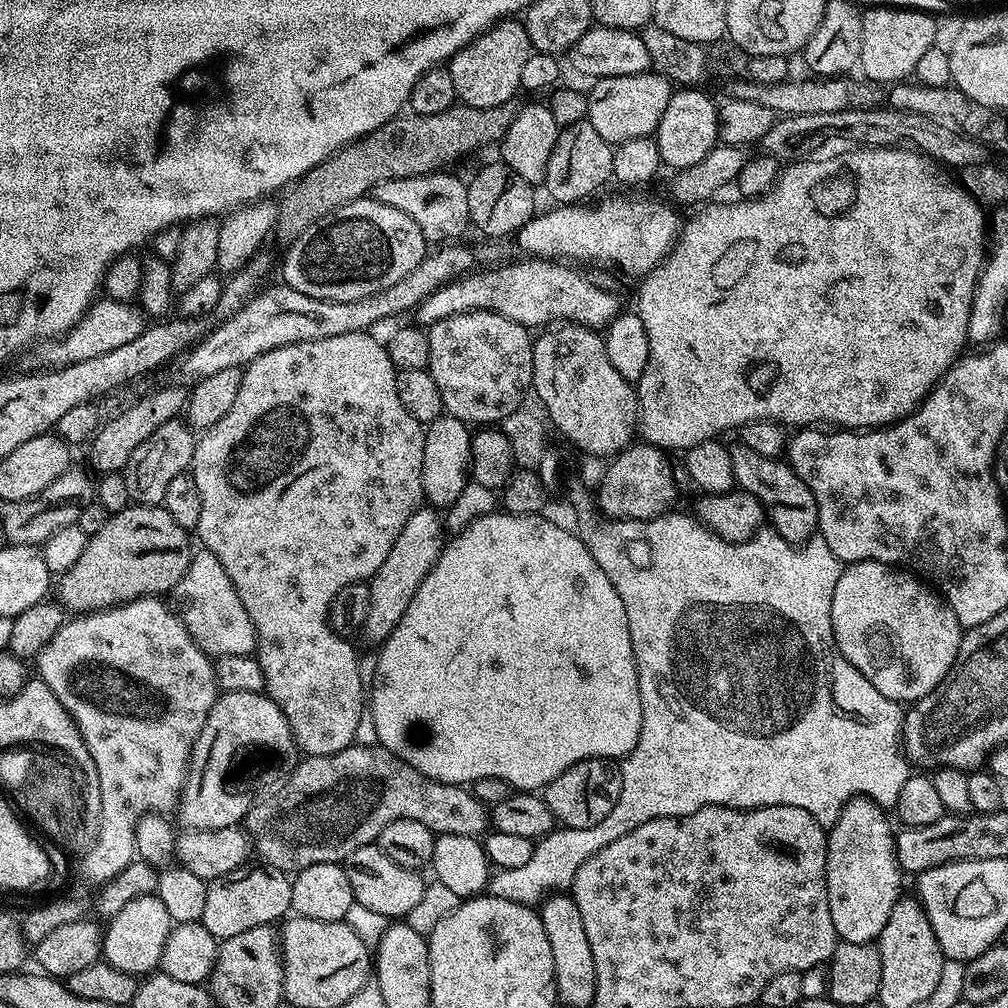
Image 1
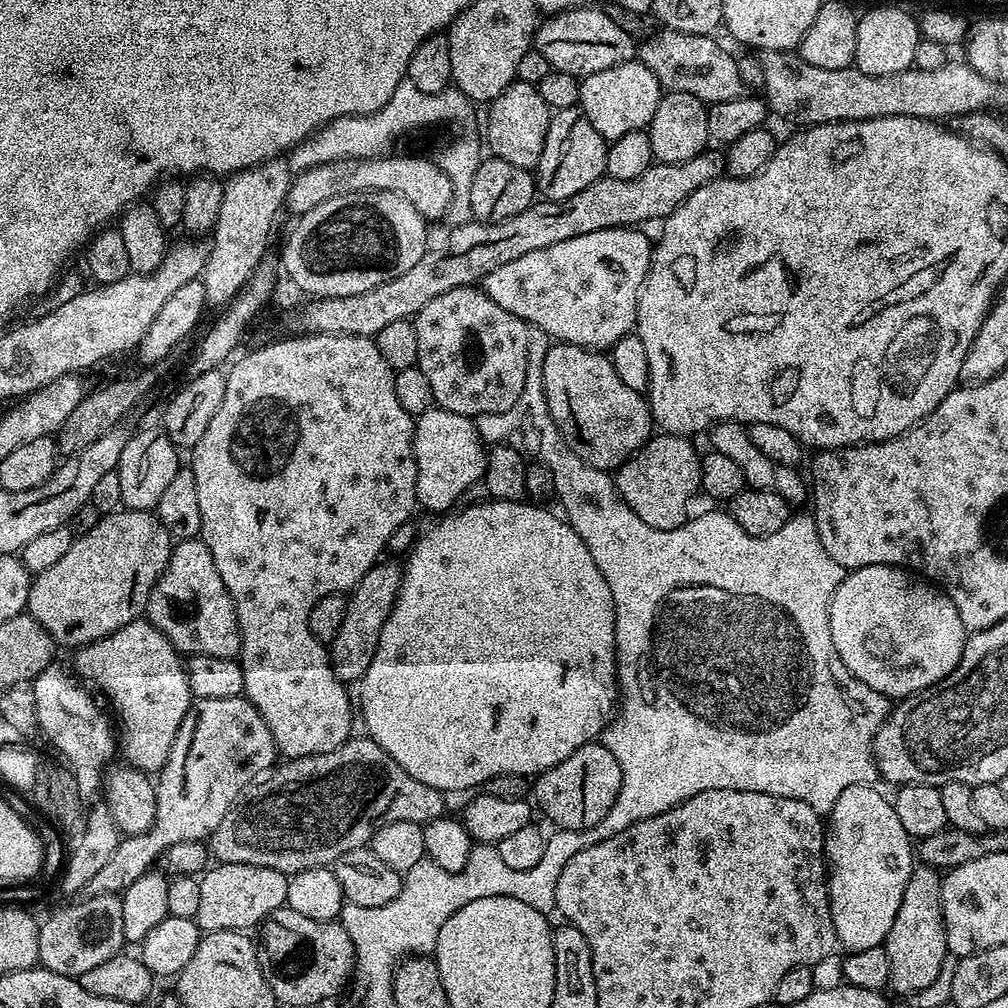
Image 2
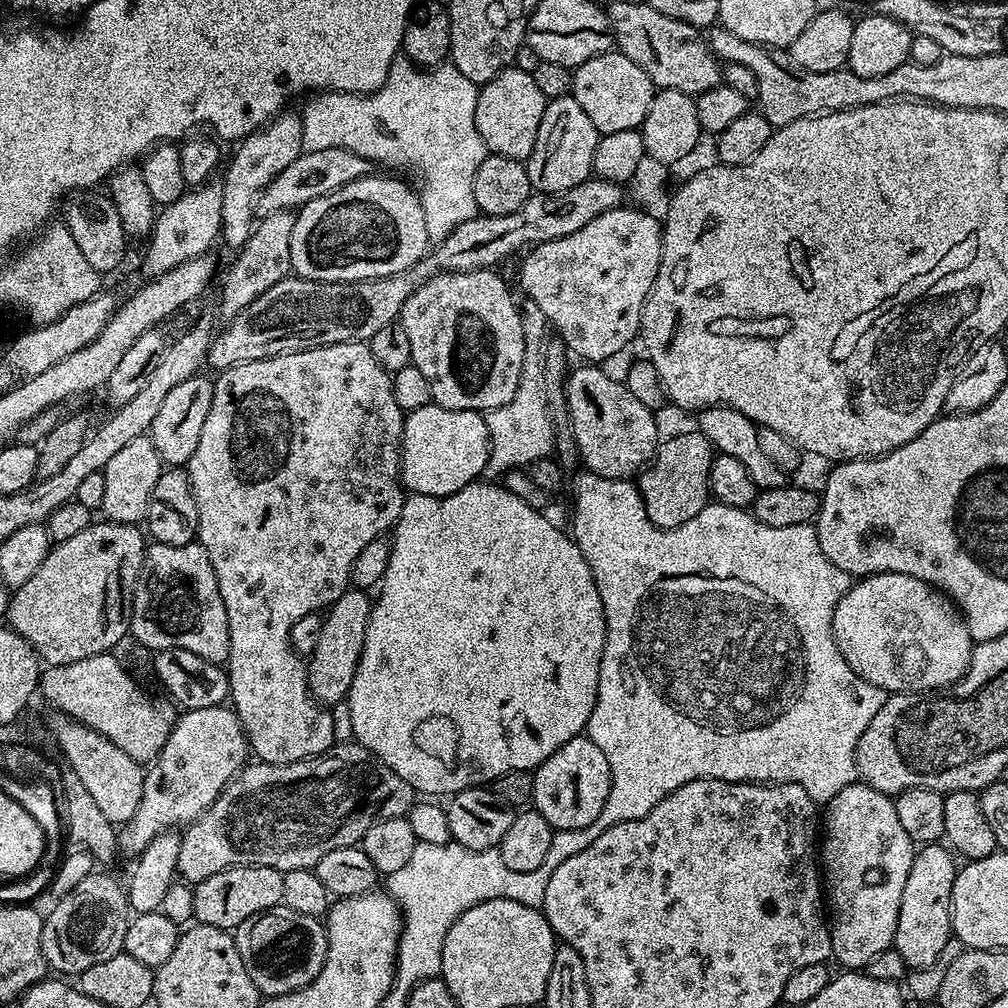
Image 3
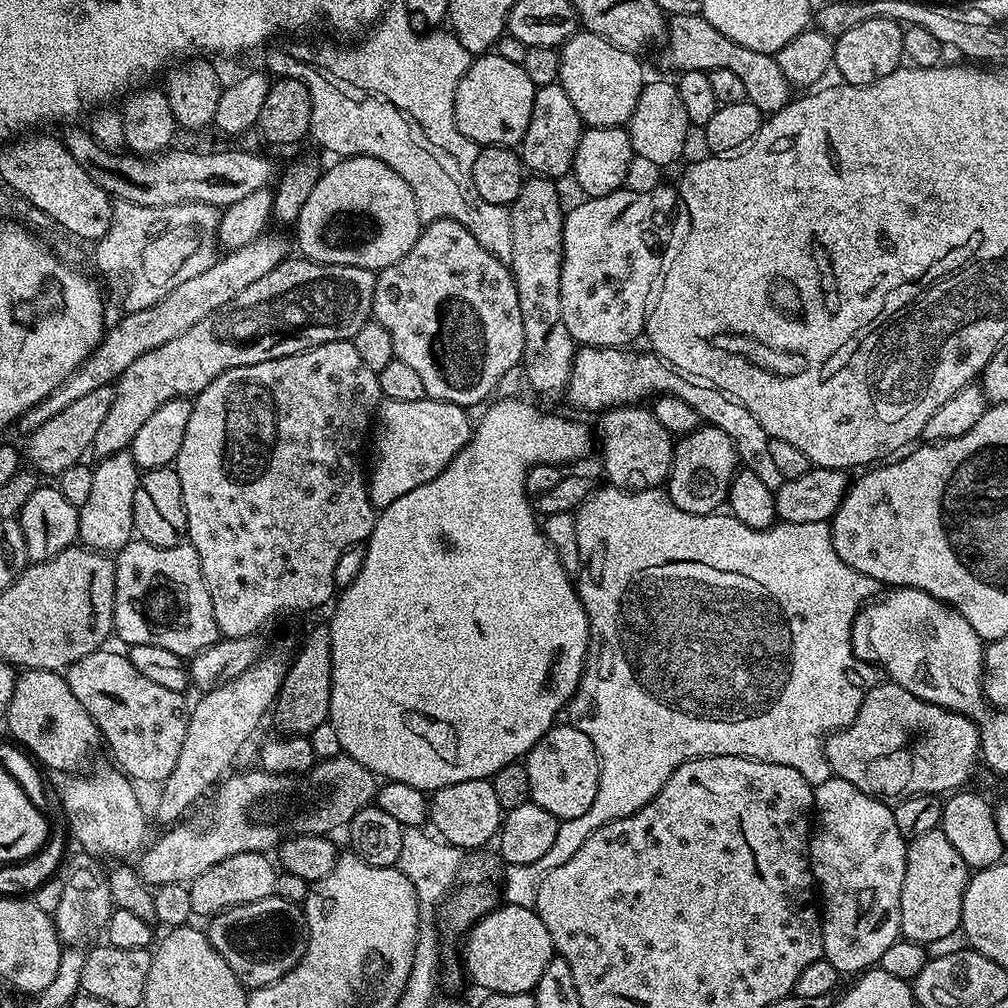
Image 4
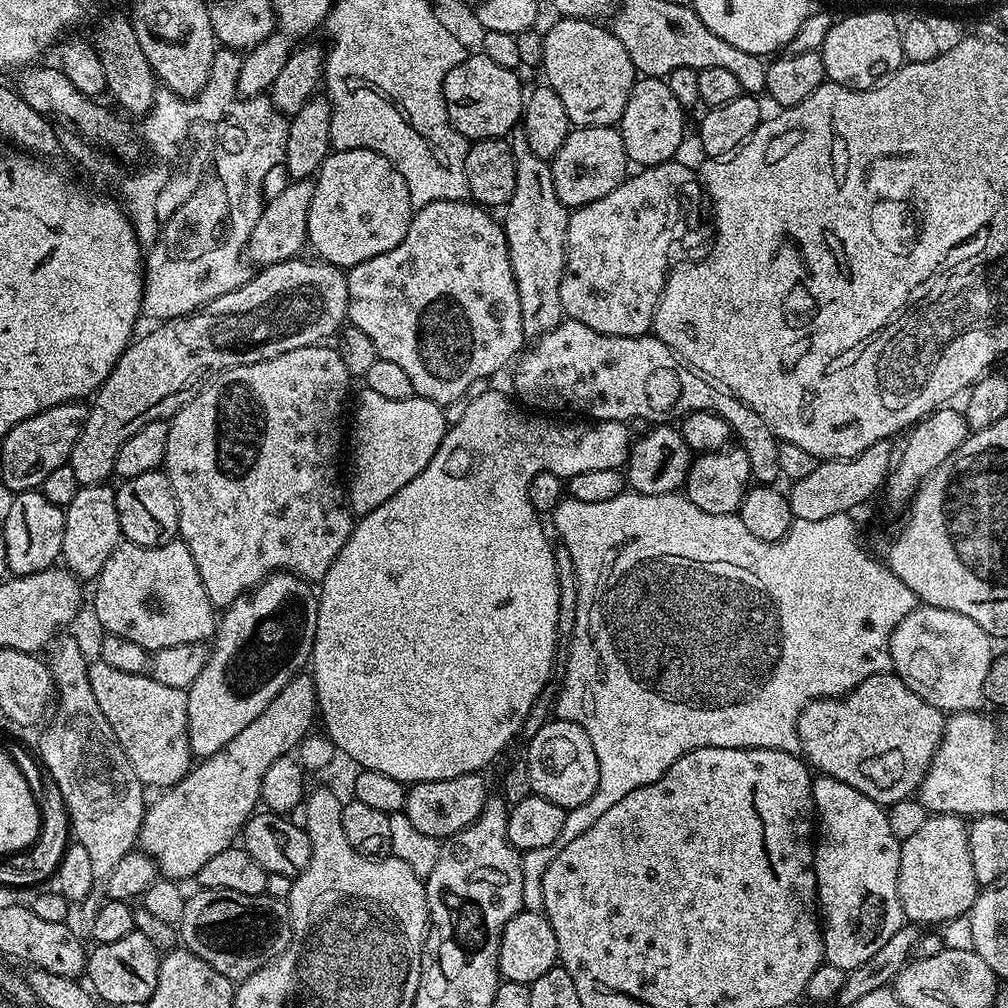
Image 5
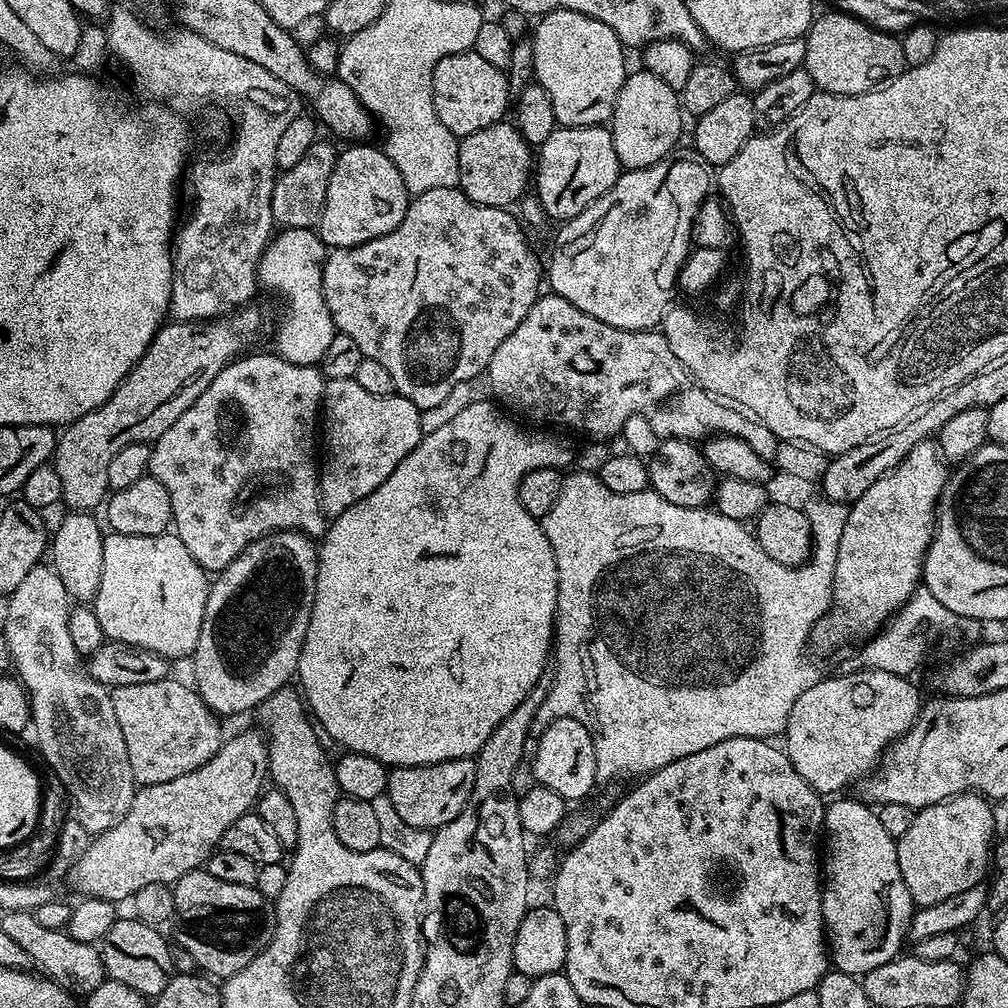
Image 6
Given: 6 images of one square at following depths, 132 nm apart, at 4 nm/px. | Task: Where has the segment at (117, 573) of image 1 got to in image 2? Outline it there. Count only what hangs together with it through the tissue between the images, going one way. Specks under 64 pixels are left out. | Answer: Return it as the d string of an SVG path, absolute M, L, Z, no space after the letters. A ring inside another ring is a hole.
M117 510L101 515L90 530L77 535L70 550L59 562L35 573L28 592L27 615L36 619L50 634L53 645L79 650L98 642L126 626L131 620L141 619L148 607L148 595L156 580L168 565L174 538L163 526L160 517L148 510Z

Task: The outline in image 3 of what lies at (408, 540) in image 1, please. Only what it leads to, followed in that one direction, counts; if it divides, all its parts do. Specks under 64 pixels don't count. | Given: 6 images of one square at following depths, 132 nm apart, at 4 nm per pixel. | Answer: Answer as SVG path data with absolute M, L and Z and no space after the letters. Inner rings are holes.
M352 586L323 613L322 634L318 634L318 644L306 660L308 690L319 704L333 706L347 697L354 682L358 658L362 658L362 642L366 642L366 626L373 603L371 595L367 596Z

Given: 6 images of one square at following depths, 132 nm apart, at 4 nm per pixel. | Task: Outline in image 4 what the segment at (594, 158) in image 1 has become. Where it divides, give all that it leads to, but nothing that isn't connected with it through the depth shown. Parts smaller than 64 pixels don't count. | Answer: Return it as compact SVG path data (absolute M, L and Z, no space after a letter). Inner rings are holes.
M558 82L547 84L534 94L534 110L530 110L530 124L519 142L518 155L525 169L537 177L567 177L572 170L574 150L578 150L580 135L585 131L586 125L564 87Z

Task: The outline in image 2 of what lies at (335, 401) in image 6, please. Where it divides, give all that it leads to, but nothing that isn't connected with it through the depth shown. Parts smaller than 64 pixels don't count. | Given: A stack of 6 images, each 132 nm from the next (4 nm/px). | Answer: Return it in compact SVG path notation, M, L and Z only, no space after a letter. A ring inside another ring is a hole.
M439 406L426 410L426 414L414 420L412 453L416 463L416 499L421 509L447 513L471 484L479 485L483 481L486 445L480 439L473 417L454 414Z

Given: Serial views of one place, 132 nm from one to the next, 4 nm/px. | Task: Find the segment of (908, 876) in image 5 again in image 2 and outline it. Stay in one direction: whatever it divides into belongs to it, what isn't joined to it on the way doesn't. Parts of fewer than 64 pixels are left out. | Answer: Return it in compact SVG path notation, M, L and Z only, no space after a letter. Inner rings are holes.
M917 863L906 882L906 894L902 894L902 906L898 906L898 918L894 918L894 926L890 926L890 934L882 945L884 953L890 958L891 991L915 994L930 986L939 971L942 970L943 959L948 955L946 930L944 929L944 911L942 910L942 876L937 869L927 864Z

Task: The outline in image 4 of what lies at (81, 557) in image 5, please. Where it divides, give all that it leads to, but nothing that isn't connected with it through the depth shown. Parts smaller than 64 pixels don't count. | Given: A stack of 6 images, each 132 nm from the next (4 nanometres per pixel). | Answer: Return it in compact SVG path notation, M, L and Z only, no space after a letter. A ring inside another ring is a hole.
M128 450L105 456L97 464L100 465L92 468L94 482L90 482L84 503L79 505L78 540L83 547L93 548L95 552L115 554L121 552L134 536L134 494L140 484L142 472Z

